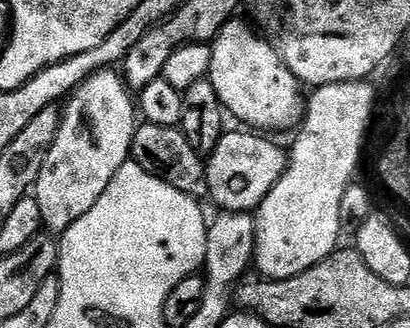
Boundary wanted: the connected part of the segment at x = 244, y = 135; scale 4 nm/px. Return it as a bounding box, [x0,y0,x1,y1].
[206,130,288,213]

